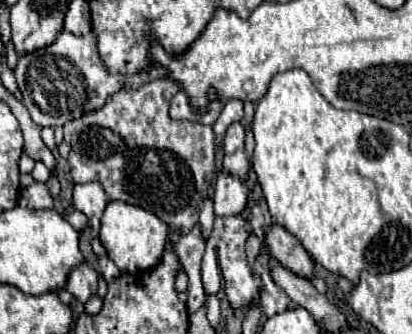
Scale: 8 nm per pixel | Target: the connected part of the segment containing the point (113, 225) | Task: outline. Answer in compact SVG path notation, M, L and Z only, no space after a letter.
M117 200L109 202L105 208L105 214L101 218L99 240L121 272L137 274L141 270L149 270L155 264L159 264L167 242L167 232L169 232L167 224L163 224L163 220L159 220L159 216L155 216L153 212Z

